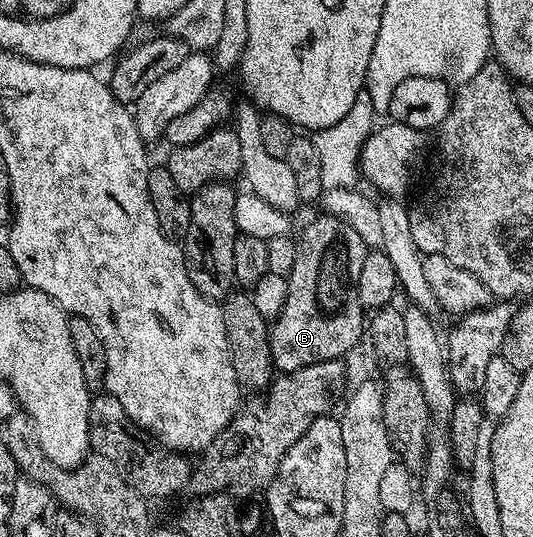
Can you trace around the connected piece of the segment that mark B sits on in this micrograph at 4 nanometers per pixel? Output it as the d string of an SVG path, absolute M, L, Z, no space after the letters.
M319 214L319 217L309 221L307 229L297 236L297 258L293 261L293 270L285 277L285 306L270 325L272 362L280 373L296 372L317 362L338 360L360 342L365 335L365 309L355 283L357 278L361 278L361 266L368 251L366 242L361 234L357 234L357 230L353 230L353 226L330 214Z

